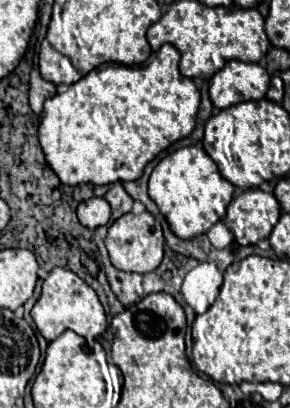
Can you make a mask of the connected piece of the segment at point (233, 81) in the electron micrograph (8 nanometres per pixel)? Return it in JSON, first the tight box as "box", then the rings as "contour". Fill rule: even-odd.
{"box":[210,60,270,108],"contour":[[[230,60],[210,78],[210,100],[216,108],[228,108],[248,100],[262,100],[268,84],[270,76],[260,64]]]}

